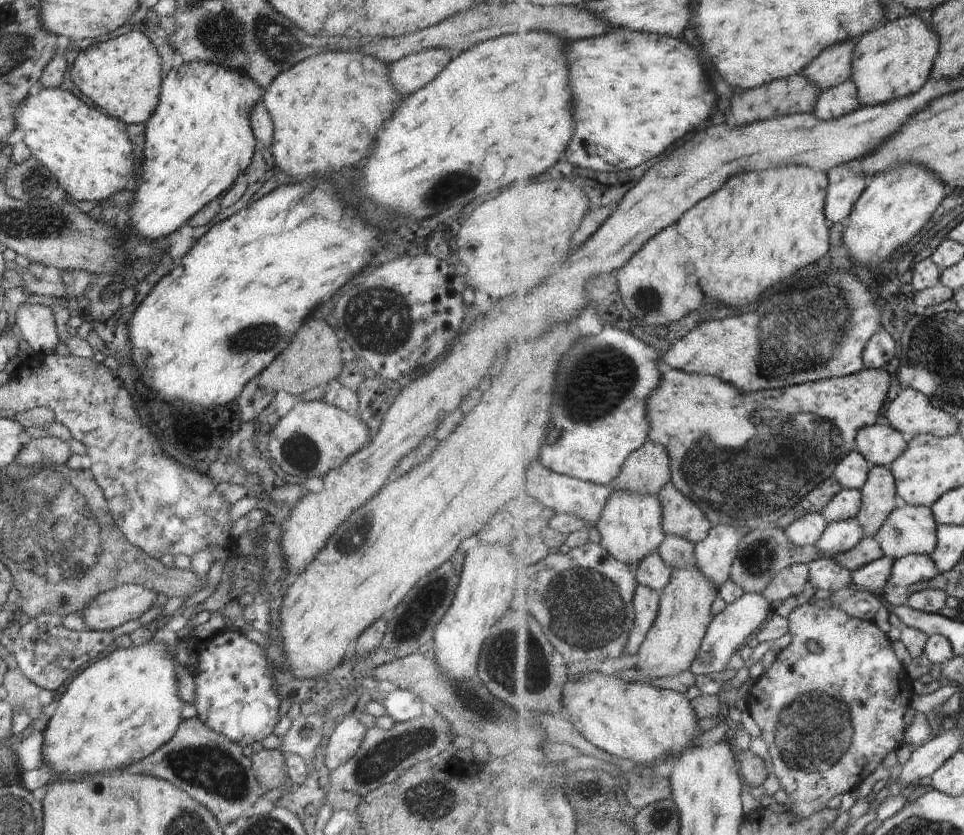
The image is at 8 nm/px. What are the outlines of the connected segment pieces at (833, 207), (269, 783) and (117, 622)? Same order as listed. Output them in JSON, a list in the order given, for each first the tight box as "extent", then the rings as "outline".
[{"extent":[826,165,869,228],"outline":[[[850,165],[833,168],[829,173],[829,196],[826,214],[833,225],[847,228],[851,216],[869,185],[867,175],[858,174]]]},{"extent":[249,746,288,791],"outline":[[[257,746],[256,752],[249,758],[259,783],[267,791],[283,784],[288,776],[283,753],[278,749]]]},{"extent":[79,584,159,631],"outline":[[[138,584],[114,587],[97,594],[79,616],[89,631],[110,631],[130,620],[138,620],[152,608],[159,590],[150,590]]]}]

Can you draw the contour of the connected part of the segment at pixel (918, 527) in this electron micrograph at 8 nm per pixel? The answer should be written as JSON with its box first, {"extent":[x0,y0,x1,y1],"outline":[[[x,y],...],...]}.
{"extent":[876,504,939,561],"outline":[[[908,504],[893,512],[876,538],[895,561],[910,555],[933,555],[939,545],[939,525],[933,507]]]}

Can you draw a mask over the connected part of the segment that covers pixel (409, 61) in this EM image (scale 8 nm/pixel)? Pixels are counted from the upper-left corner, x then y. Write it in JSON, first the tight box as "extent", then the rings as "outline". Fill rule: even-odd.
{"extent":[390,48,451,97],"outline":[[[439,48],[408,55],[390,64],[391,85],[402,97],[411,95],[432,82],[451,60],[449,50]]]}

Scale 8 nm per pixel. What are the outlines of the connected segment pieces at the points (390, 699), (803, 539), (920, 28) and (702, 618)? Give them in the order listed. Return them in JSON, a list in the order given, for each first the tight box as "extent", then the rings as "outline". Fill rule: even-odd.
[{"extent":[381,687,423,722],"outline":[[[388,687],[387,697],[381,702],[386,708],[387,715],[397,722],[406,722],[423,715],[422,704],[412,691]]]},{"extent":[786,513,830,547],"outline":[[[812,513],[798,519],[786,532],[799,547],[816,546],[829,526],[830,522],[823,513]]]},{"extent":[853,16,941,106],"outline":[[[904,16],[898,20],[886,22],[866,33],[860,38],[856,48],[856,57],[853,58],[853,79],[860,90],[863,106],[886,104],[920,92],[933,77],[933,70],[940,52],[941,36],[929,25],[928,20],[920,16]]]},{"extent":[636,566,719,682],"outline":[[[697,566],[694,569],[675,571],[672,582],[661,595],[659,617],[641,646],[636,669],[642,670],[650,682],[656,679],[664,681],[667,677],[691,670],[705,642],[705,636],[709,633],[710,625],[713,624],[712,606],[719,596],[718,588]]]}]

